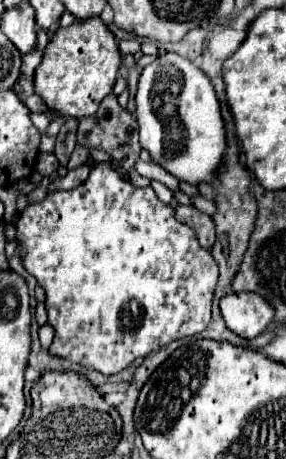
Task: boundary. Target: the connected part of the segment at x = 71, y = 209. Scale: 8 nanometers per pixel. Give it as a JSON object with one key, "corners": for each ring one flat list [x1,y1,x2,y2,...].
{"corners":[[100,162,92,168,88,180,68,192,48,192,44,200,28,204,16,220,16,234,18,240,24,246,24,268,38,280,38,284,46,292,46,310,48,310,48,324,54,328,54,342,50,346,50,352,60,358,68,358,72,362,78,362,82,366,90,366,106,376,116,374,124,368,128,368,132,362,146,358,152,350,166,346,178,338,200,334,208,322,210,322,210,310,212,310,212,296,218,282,218,266,212,260,210,252,204,250,198,244,198,238,194,230,188,224,182,224,174,218,174,208,170,204,164,204,158,200,156,192,148,188,136,188,132,186,120,172,116,172,108,162]]}

